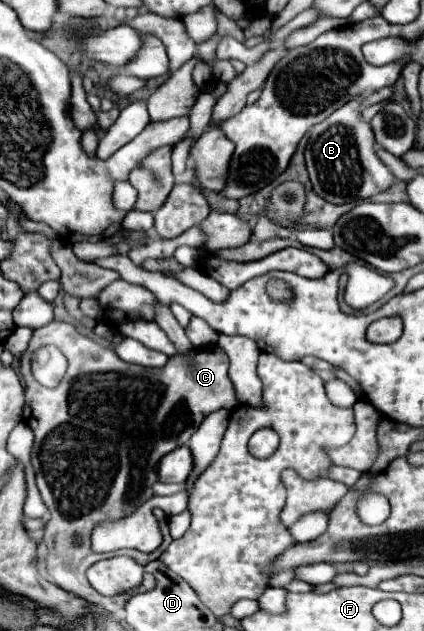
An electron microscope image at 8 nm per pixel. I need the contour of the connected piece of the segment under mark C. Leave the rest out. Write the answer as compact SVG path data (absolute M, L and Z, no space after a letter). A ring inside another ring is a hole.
M51 322L33 332L29 350L21 358L25 380L23 420L35 432L37 488L51 512L41 540L47 546L47 572L49 580L65 592L119 614L131 594L155 586L153 576L145 576L137 588L125 594L101 596L85 576L87 568L105 556L91 550L91 530L95 522L123 518L151 498L151 486L157 482L155 464L171 450L187 444L207 414L219 408L231 410L239 404L227 376L229 358L219 346L213 348L195 350L191 356L171 356L165 368L143 368L119 360L113 350L79 334L67 322ZM47 344L57 346L67 362L75 362L75 370L97 372L69 372L69 386L65 386L65 376L55 388L39 384L31 374L29 356ZM73 532L81 534L81 546L73 548Z

